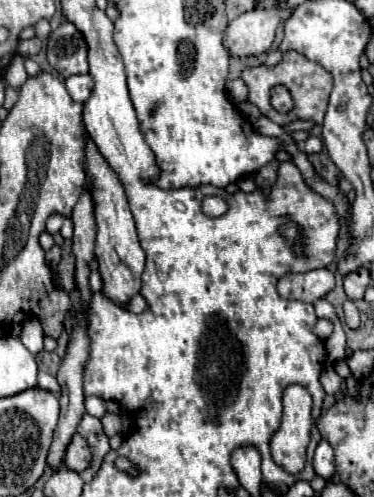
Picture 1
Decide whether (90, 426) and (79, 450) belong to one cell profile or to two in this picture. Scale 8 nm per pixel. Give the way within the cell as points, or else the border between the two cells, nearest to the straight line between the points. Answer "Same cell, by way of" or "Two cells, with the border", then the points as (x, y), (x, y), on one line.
Two cells, with the border (77, 434), (82, 435), (88, 441), (93, 454), (91, 466), (80, 474)

